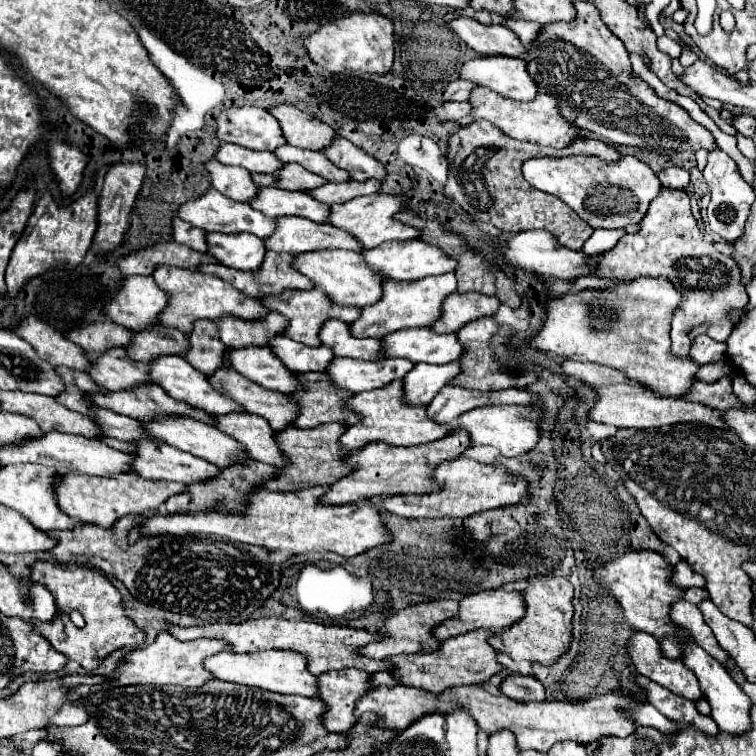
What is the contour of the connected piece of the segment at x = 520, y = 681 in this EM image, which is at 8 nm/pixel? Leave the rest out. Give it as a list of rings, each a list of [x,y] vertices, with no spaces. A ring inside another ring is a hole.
[[[509,675],[503,685],[501,693],[513,701],[529,703],[529,701],[545,701],[545,687],[535,677],[523,675]]]

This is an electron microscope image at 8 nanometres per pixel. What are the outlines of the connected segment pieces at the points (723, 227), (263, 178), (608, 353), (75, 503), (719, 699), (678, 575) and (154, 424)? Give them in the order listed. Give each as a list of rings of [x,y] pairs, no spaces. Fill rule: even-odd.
[[[721,149],[709,153],[709,161],[707,161],[707,167],[703,169],[703,177],[705,177],[709,191],[711,191],[711,201],[707,207],[709,227],[715,233],[719,233],[725,241],[735,243],[743,235],[743,227],[745,227],[745,221],[749,215],[749,207],[755,199],[753,187],[741,177],[735,161],[727,153],[723,153]]]
[[[287,163],[279,173],[273,175],[253,175],[253,181],[257,187],[277,187],[287,191],[311,191],[327,183],[323,177],[303,169],[297,163]]]
[[[655,277],[655,279],[635,279],[629,285],[617,285],[613,289],[605,291],[581,291],[575,295],[561,295],[559,299],[549,299],[547,301],[547,319],[543,323],[543,329],[537,333],[537,337],[531,339],[531,345],[541,349],[541,351],[553,351],[561,357],[575,357],[579,361],[591,361],[599,365],[607,365],[613,369],[623,371],[627,377],[633,381],[641,381],[641,385],[647,385],[655,389],[661,395],[685,395],[691,391],[695,383],[695,375],[699,371],[699,365],[693,363],[689,357],[673,357],[671,353],[671,341],[669,341],[669,325],[673,317],[673,309],[681,305],[681,293],[673,289],[671,281],[665,281],[665,277]],[[599,299],[605,305],[605,327],[603,329],[593,329],[593,317],[589,309],[589,301]]]
[[[69,473],[61,477],[57,487],[57,499],[61,509],[73,519],[83,523],[93,523],[99,527],[113,527],[113,523],[125,515],[145,515],[157,511],[171,495],[185,493],[187,485],[173,481],[151,481],[137,473],[121,473],[113,477],[91,477],[81,473]]]
[[[689,641],[685,647],[685,657],[683,657],[683,663],[697,675],[699,683],[701,683],[701,689],[703,693],[707,695],[707,701],[711,705],[711,717],[715,719],[717,727],[723,731],[723,733],[729,733],[729,735],[741,735],[741,733],[747,733],[753,723],[751,723],[751,717],[749,717],[749,711],[753,707],[751,699],[743,693],[743,689],[731,679],[731,675],[721,667],[719,661],[715,661],[711,655],[707,655],[695,641]]]
[[[679,561],[675,565],[675,569],[677,571],[673,575],[673,581],[677,585],[681,585],[681,587],[705,587],[705,579],[699,573],[695,573],[687,561]]]
[[[161,417],[157,421],[151,421],[151,423],[143,423],[143,427],[147,429],[147,433],[151,437],[157,437],[181,451],[187,451],[195,457],[201,457],[205,461],[213,461],[213,465],[217,467],[229,467],[229,465],[235,465],[235,463],[245,463],[249,461],[249,453],[245,451],[245,447],[235,441],[233,437],[221,433],[217,427],[209,427],[209,425],[203,425],[195,419],[189,419],[189,417]]]

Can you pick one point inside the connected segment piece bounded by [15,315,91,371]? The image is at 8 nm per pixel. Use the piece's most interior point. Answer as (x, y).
(52, 346)

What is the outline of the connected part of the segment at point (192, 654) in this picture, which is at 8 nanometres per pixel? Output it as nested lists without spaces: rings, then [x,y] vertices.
[[[163,631],[157,635],[157,639],[143,647],[143,649],[135,649],[129,659],[115,671],[115,679],[119,685],[179,685],[179,687],[187,687],[187,689],[197,689],[205,683],[209,683],[213,677],[213,673],[209,673],[203,667],[203,661],[211,655],[217,655],[221,651],[225,651],[229,647],[227,641],[221,639],[195,639],[195,641],[179,641],[173,639],[171,633]]]

